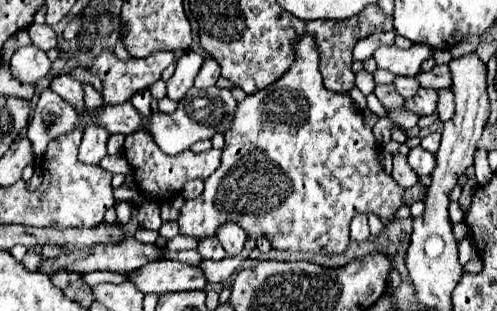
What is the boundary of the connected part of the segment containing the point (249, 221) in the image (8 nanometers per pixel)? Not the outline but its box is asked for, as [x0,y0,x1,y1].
[179,32,405,254]

